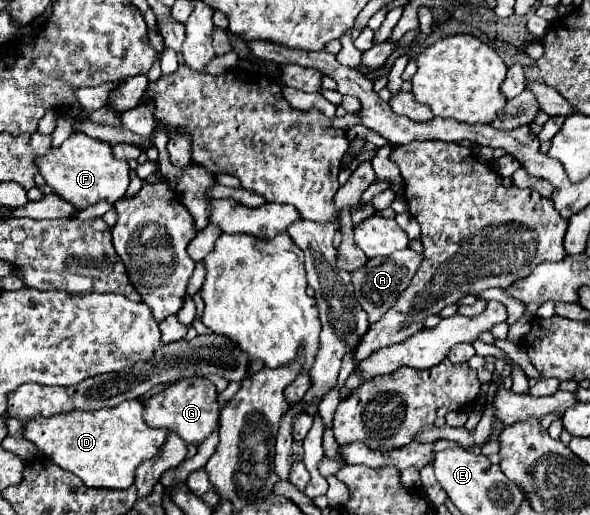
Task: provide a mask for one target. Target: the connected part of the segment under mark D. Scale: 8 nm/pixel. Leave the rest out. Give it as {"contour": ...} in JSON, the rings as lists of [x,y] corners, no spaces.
{"contour":[[[138,400],[122,402],[114,408],[100,408],[94,412],[68,412],[50,418],[34,418],[24,426],[24,438],[34,442],[54,464],[76,474],[86,486],[126,490],[134,484],[134,472],[140,462],[158,456],[168,432],[162,428],[150,428],[144,422],[144,404]]]}

